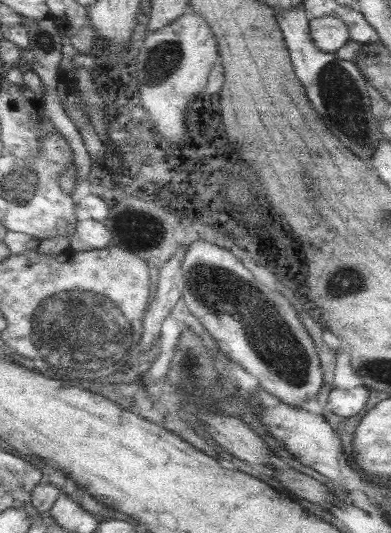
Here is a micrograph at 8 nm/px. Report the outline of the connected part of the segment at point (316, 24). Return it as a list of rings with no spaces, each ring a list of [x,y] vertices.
[[[315,17],[309,21],[309,37],[319,53],[335,55],[347,41],[347,25],[337,17]]]

